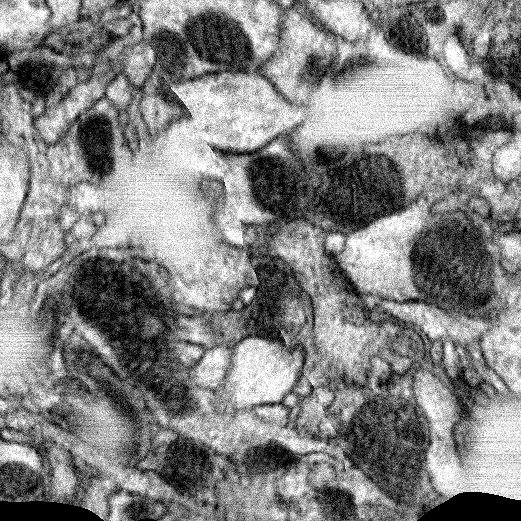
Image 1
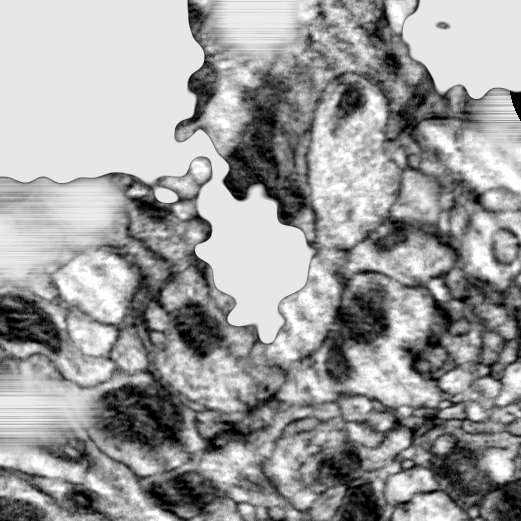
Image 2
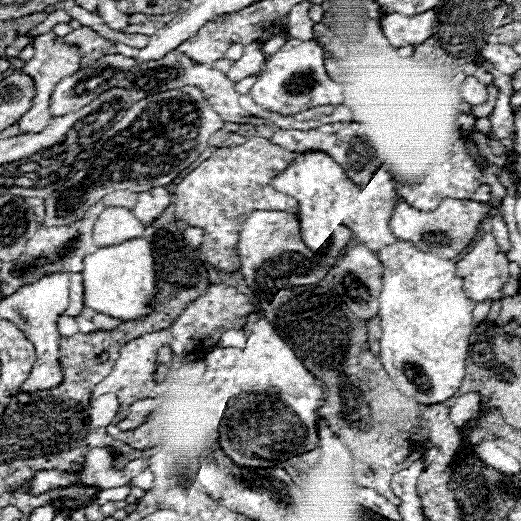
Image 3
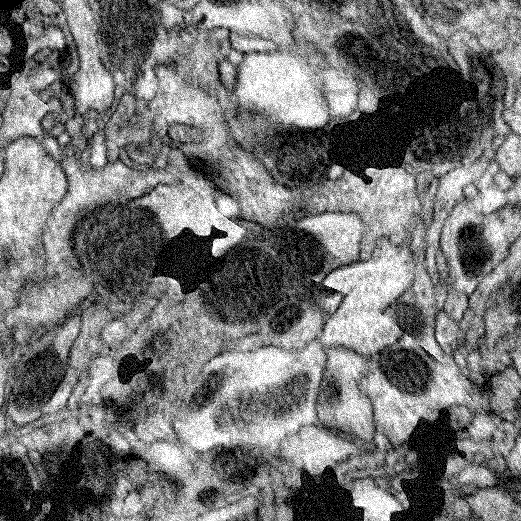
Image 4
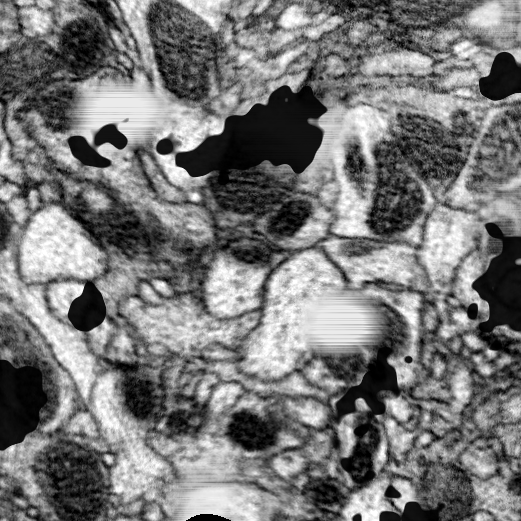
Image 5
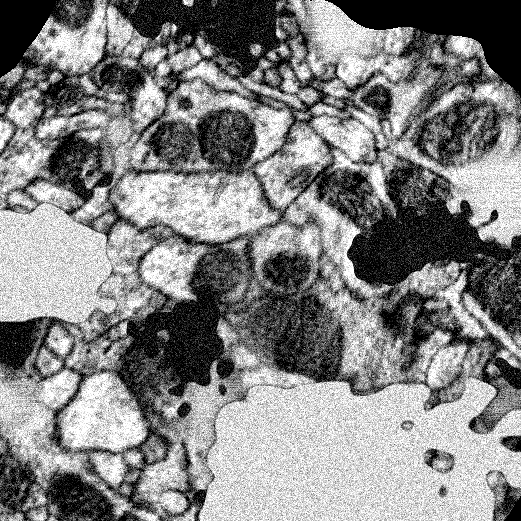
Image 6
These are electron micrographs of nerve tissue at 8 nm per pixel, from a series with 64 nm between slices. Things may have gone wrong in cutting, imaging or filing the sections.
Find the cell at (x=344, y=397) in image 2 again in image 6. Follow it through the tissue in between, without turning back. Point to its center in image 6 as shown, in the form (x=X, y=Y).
(x=147, y=102)

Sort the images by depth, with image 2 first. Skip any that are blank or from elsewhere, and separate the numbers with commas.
2, 3, 4, 1, 6, 5

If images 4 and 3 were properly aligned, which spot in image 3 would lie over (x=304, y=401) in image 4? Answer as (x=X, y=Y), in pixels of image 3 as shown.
(x=435, y=268)

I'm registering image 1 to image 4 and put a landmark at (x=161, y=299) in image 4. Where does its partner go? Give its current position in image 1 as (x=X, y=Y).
(x=440, y=197)

